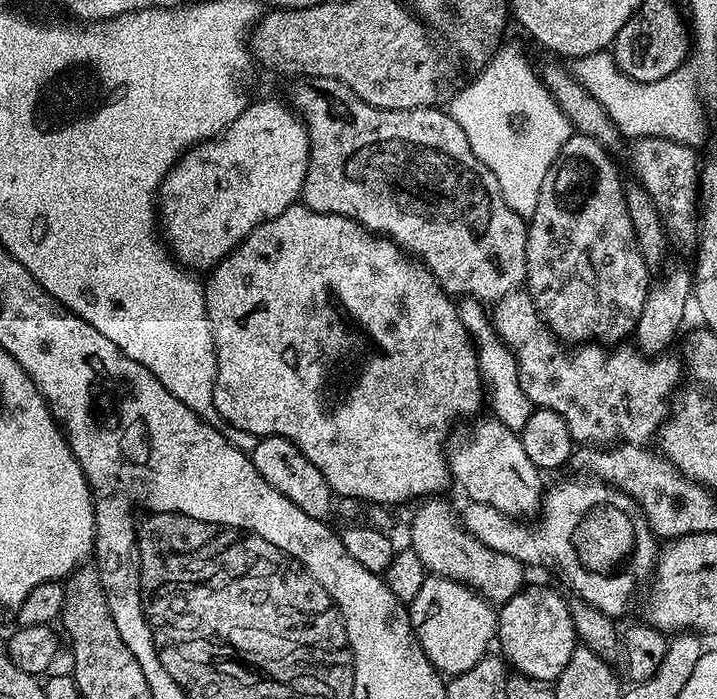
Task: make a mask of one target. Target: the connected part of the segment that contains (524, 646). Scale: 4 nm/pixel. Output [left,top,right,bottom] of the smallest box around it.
[498,584,578,682]

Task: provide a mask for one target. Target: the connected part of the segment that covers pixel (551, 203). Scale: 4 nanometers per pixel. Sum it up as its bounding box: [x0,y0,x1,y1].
[526,134,650,346]

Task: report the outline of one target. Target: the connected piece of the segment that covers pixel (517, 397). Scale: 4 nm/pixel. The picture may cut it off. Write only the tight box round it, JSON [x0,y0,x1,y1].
[460,298,534,434]

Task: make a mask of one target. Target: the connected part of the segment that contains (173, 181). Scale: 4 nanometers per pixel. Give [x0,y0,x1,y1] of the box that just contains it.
[158,100,310,266]

